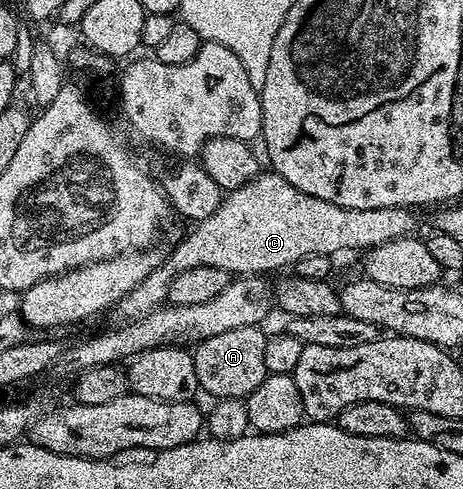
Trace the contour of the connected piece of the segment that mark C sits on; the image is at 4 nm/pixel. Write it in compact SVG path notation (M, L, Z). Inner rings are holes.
M264 170L242 187L227 193L214 214L199 221L193 232L186 233L184 241L114 305L114 312L124 322L150 314L167 301L170 282L174 282L182 270L194 270L194 266L218 266L218 270L241 277L258 276L279 268L291 269L310 254L335 257L336 252L377 248L415 233L416 220L412 216L415 215L406 208L354 210L334 206L334 202L322 202L322 198L302 194L302 190L290 186L286 178Z

